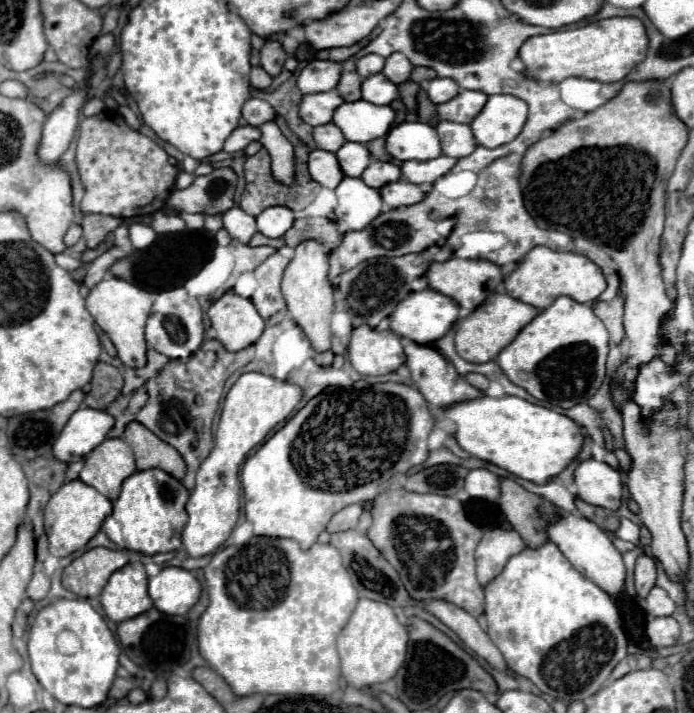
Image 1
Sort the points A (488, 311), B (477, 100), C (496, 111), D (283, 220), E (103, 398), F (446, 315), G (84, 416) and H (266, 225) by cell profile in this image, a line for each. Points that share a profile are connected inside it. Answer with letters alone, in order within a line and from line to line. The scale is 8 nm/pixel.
A
B
C
D H
E
F
G

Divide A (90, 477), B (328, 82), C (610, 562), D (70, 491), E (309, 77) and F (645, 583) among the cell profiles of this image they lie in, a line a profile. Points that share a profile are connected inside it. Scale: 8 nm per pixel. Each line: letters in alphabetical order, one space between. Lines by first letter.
A
B E
C
D
F

